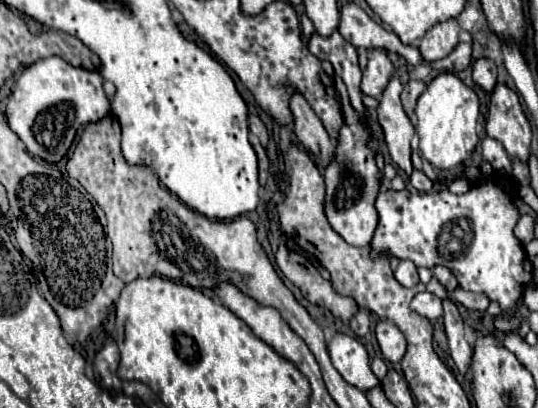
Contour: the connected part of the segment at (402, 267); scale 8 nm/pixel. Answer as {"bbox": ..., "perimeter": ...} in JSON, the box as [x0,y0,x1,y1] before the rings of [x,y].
{"bbox":[395,261,419,287],"perimeter":[[[401,261],[397,271],[395,271],[395,279],[403,285],[403,287],[415,287],[419,283],[419,275],[417,275],[417,267],[413,261]]]}

